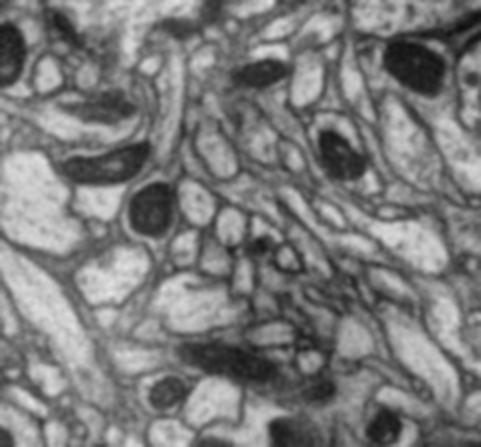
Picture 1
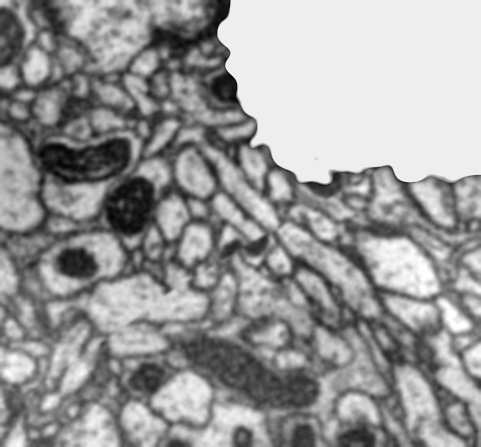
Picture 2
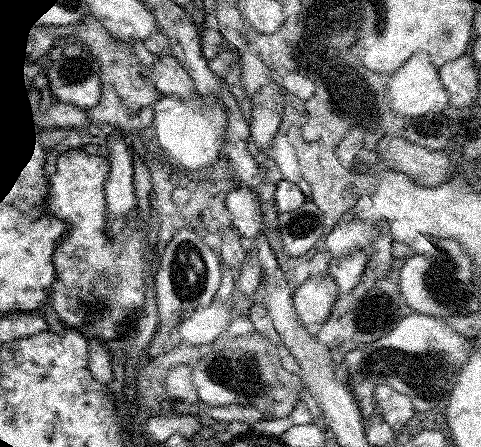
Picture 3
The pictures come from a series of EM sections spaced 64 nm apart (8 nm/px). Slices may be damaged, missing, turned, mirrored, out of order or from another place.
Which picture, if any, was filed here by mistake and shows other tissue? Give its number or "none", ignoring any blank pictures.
none

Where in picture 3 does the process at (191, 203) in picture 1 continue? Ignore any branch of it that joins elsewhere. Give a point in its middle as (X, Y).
(346, 271)

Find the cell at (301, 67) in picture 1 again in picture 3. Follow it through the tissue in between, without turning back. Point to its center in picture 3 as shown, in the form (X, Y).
(208, 322)

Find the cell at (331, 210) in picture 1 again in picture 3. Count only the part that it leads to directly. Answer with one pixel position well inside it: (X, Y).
(243, 202)

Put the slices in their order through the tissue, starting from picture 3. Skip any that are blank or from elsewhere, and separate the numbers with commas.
3, 2, 1

